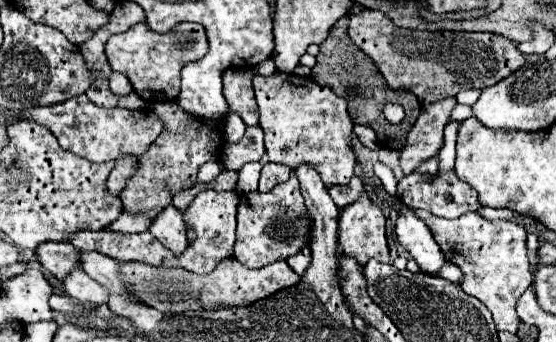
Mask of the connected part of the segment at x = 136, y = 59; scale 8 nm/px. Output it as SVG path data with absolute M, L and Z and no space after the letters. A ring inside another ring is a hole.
M141 22L121 34L113 34L105 44L105 56L107 56L107 62L111 64L111 68L125 74L131 80L135 92L143 100L163 100L163 98L175 100L177 92L179 92L181 68L187 62L197 60L205 52L207 52L205 30L193 22L177 24L177 28L173 28L171 32L163 34L163 36L149 32L147 24Z

